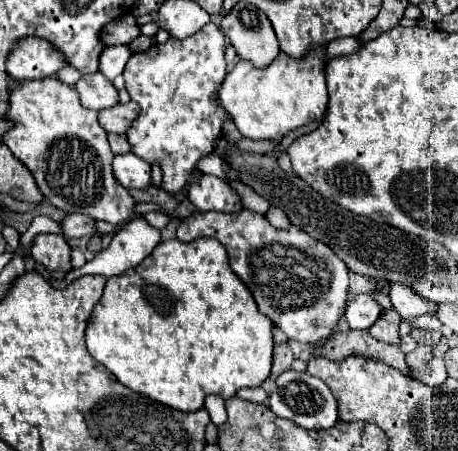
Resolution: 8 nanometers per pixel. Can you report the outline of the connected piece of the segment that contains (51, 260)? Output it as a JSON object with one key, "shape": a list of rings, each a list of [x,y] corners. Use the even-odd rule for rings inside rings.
{"shape":[[[51,233],[37,235],[31,245],[31,257],[41,263],[53,279],[63,279],[71,271],[69,251],[65,237]]]}

